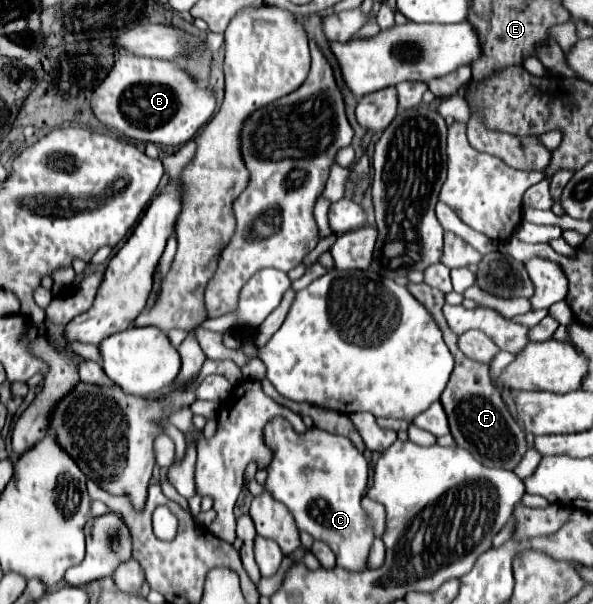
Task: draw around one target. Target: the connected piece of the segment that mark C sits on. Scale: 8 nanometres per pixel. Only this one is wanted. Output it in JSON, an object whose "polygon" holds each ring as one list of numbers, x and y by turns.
{"polygon":[[273,417,265,425,263,439,273,451,265,491,291,509,299,531,311,533,317,541,333,549,339,567,349,571,367,569,365,561,373,533,367,529,367,517,361,509,361,497,365,495,369,477,369,465,363,453,359,453,349,439,317,427,297,433,283,417]]}

